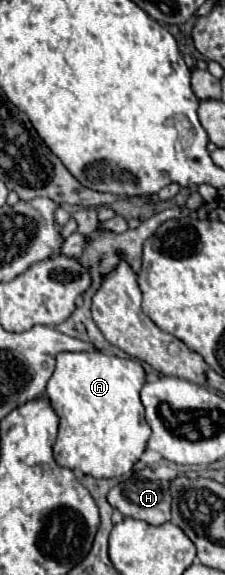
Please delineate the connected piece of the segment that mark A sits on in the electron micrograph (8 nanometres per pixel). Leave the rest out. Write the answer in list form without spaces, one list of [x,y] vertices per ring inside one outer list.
[[[97,349],[81,353],[59,353],[55,357],[55,371],[47,381],[45,397],[59,417],[59,439],[55,441],[55,461],[67,469],[81,469],[91,477],[119,477],[141,459],[149,441],[149,425],[145,423],[143,405],[139,399],[145,385],[145,371],[139,361],[123,359],[117,355],[105,355]]]

